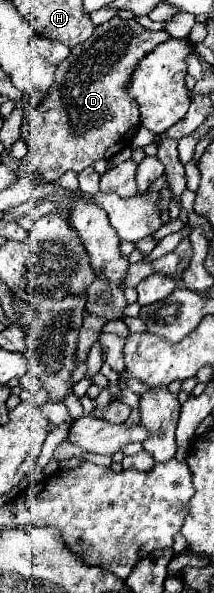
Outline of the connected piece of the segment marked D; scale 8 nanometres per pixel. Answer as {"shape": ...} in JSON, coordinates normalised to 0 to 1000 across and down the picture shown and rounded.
{"shape":[[[519,32],[444,49],[416,69],[332,83],[332,93],[276,106],[257,140],[192,177],[145,184],[145,245],[126,268],[145,265],[145,288],[192,295],[210,305],[266,305],[304,288],[369,292],[463,268],[519,268],[565,251],[612,245],[621,228],[650,218],[650,180],[603,160],[603,133],[640,116],[640,106],[696,93],[743,73],[799,66],[780,52],[696,52],[621,32]]]}

